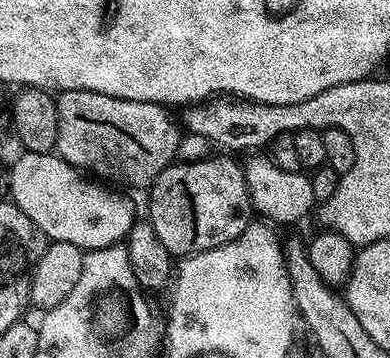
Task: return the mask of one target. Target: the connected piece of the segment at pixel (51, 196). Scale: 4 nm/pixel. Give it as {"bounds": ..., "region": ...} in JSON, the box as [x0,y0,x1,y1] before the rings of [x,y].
{"bounds":[37,153,135,251],"region":[[[45,153],[45,225],[37,226],[46,238],[73,243],[83,251],[120,244],[134,227],[135,205],[119,193],[85,176],[55,153]]]}

